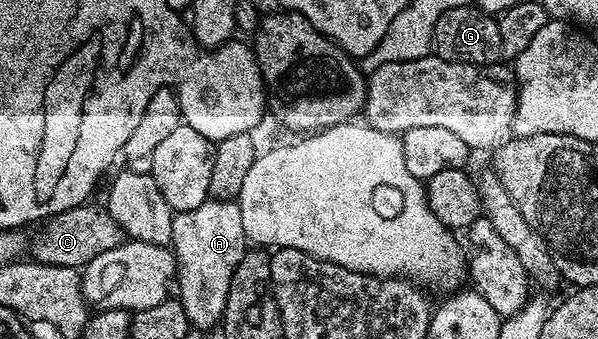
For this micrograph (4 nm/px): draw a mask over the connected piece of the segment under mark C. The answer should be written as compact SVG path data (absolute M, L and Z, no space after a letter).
M93 205L71 207L62 213L53 215L39 228L40 232L30 239L30 255L33 260L51 267L75 267L83 269L98 253L114 249L122 242L120 226L109 217L107 210L100 211Z

